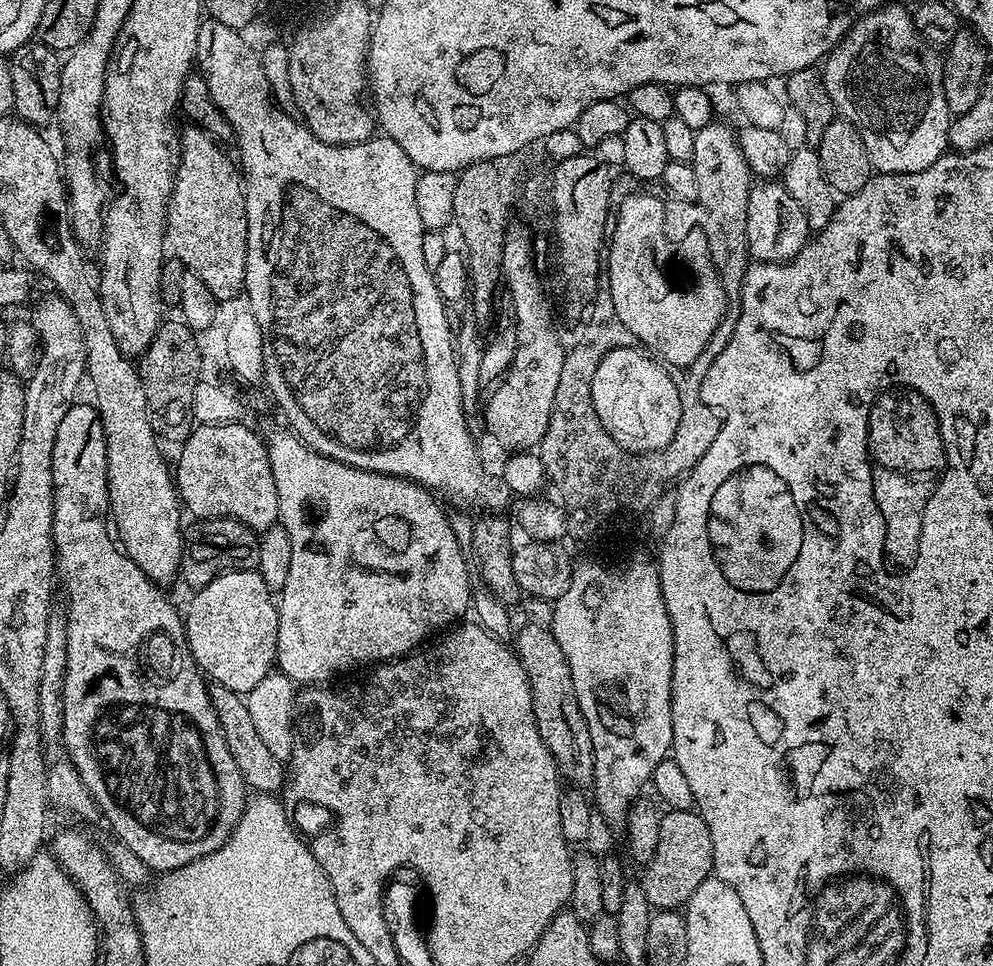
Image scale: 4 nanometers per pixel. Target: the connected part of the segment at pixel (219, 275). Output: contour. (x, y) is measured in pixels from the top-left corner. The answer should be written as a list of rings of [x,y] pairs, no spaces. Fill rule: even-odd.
[[[188,126],[185,132],[181,131],[178,136],[178,163],[176,166],[175,179],[172,182],[172,197],[168,200],[168,219],[166,221],[166,244],[170,249],[171,255],[177,260],[184,263],[185,269],[194,274],[198,274],[198,278],[202,278],[202,282],[206,282],[206,286],[210,290],[210,294],[214,294],[217,302],[224,300],[232,300],[238,297],[244,291],[244,283],[246,282],[246,250],[248,249],[248,223],[246,222],[246,202],[244,201],[244,185],[242,183],[242,173],[232,160],[223,152],[221,145],[216,141],[209,132],[203,128]]]

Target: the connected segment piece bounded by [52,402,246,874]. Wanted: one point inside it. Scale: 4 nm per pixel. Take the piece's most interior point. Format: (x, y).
(139, 725)

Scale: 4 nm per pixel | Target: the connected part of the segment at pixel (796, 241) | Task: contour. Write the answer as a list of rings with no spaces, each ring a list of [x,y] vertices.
[[[764,180],[753,183],[746,204],[746,242],[748,255],[753,261],[778,264],[792,260],[809,243],[810,229],[806,214],[794,198],[785,190],[783,183]]]

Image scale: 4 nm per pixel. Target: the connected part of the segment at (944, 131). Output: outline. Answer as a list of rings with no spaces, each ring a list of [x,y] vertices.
[[[888,2],[885,3],[883,8],[876,8],[873,12],[865,12],[864,15],[852,25],[851,30],[837,42],[836,47],[828,53],[822,64],[822,73],[824,77],[824,88],[828,91],[835,111],[839,113],[843,119],[851,122],[862,134],[862,142],[866,142],[866,154],[870,158],[872,167],[877,173],[914,174],[915,172],[921,172],[930,166],[934,166],[934,162],[938,162],[938,158],[949,151],[948,125],[950,123],[950,113],[944,101],[944,87],[942,86],[944,58],[937,49],[925,44],[924,41],[921,40],[912,21],[912,13],[907,7],[904,9],[900,4]]]

